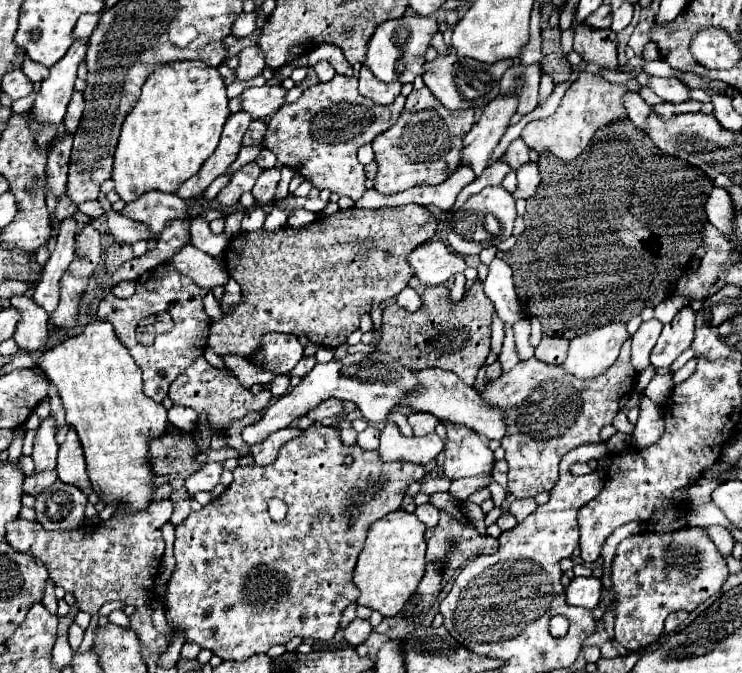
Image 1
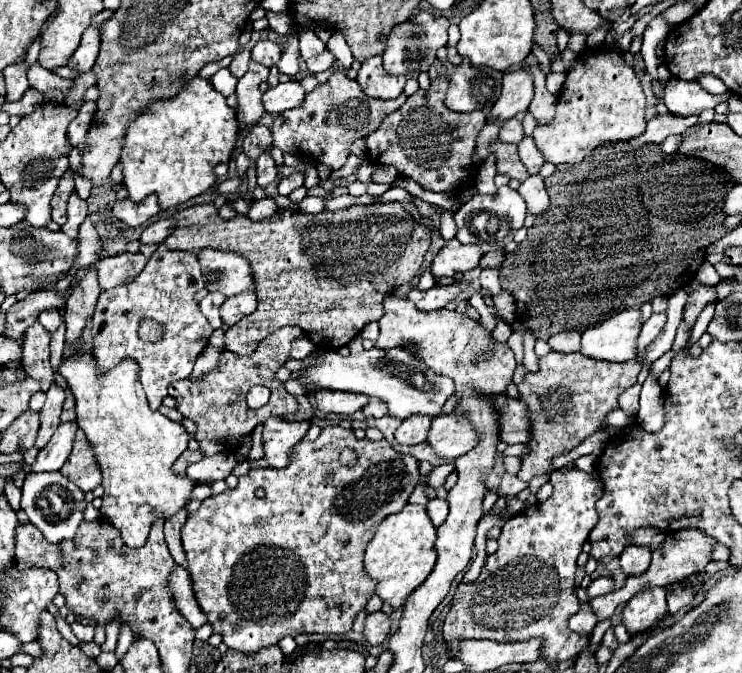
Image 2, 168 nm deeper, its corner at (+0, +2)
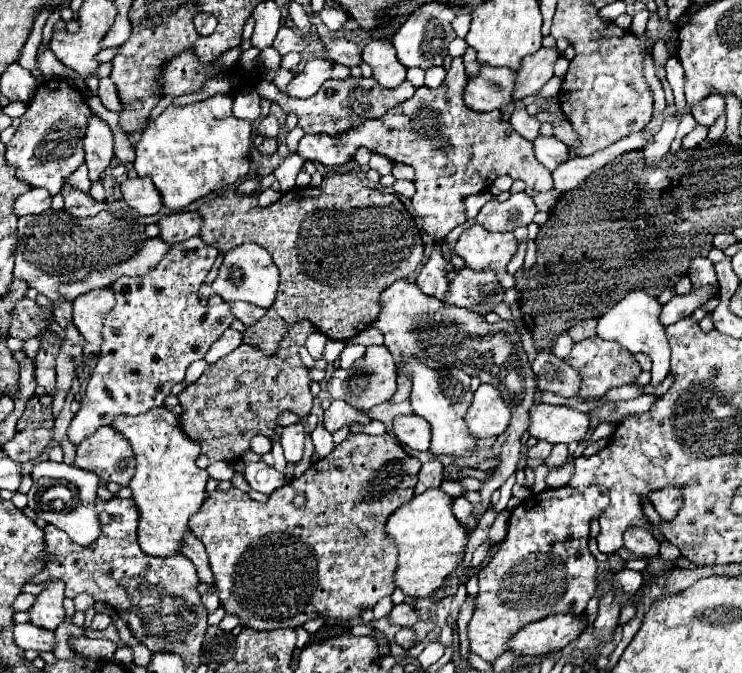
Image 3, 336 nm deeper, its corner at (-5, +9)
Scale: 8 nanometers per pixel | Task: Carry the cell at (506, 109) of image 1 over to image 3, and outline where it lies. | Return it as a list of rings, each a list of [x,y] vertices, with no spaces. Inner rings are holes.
[[[540,47],[536,53],[528,55],[518,69],[518,81],[514,91],[514,103],[522,101],[528,95],[534,95],[542,85],[554,77],[554,63],[560,57],[558,49]]]

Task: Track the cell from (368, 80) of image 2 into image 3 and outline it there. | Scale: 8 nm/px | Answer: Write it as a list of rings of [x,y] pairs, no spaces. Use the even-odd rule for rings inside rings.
[[[372,39],[362,49],[362,59],[374,69],[374,79],[382,87],[398,87],[406,81],[406,67],[396,59],[396,49],[386,39]]]

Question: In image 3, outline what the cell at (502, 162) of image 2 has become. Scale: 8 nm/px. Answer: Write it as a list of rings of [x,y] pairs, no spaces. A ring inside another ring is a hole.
[[[454,57],[452,67],[438,89],[418,87],[412,99],[396,105],[380,119],[360,123],[344,135],[304,135],[296,153],[306,161],[338,167],[348,163],[356,149],[366,147],[372,153],[388,157],[390,161],[410,165],[416,173],[416,195],[412,197],[414,211],[420,215],[424,231],[440,243],[456,225],[466,223],[464,199],[484,191],[500,175],[522,179],[530,197],[554,187],[552,173],[538,163],[532,143],[520,137],[508,121],[502,121],[500,111],[478,113],[464,105],[466,81],[464,61],[462,57]]]

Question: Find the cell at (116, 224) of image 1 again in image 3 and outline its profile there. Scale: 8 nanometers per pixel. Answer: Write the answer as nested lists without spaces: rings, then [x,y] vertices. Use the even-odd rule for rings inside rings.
[[[182,211],[182,213],[166,215],[164,219],[160,219],[158,225],[160,225],[160,237],[166,243],[174,245],[174,243],[180,243],[184,239],[200,235],[202,217],[196,211]]]

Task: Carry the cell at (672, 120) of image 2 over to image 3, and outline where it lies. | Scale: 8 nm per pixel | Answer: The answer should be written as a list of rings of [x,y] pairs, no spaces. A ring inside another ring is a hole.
[[[646,131],[640,133],[632,133],[628,139],[622,139],[620,143],[610,145],[604,151],[598,151],[594,155],[586,155],[586,157],[570,157],[566,163],[562,163],[554,173],[554,189],[558,193],[566,193],[576,189],[590,173],[598,171],[600,167],[608,165],[612,159],[616,159],[618,155],[632,151],[632,149],[640,149],[646,145],[646,141],[650,141],[652,135],[648,135]]]

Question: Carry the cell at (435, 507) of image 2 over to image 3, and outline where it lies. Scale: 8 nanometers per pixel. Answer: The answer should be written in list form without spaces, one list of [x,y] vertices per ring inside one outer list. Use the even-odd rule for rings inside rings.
[[[464,497],[454,499],[452,511],[454,511],[454,515],[456,515],[458,521],[462,521],[462,523],[466,523],[466,525],[472,525],[472,511],[474,511],[474,505],[468,503]]]

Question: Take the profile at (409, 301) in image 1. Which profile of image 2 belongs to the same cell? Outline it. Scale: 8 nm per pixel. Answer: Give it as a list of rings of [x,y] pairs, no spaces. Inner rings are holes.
[[[465,284],[443,286],[443,288],[433,286],[433,288],[427,290],[427,292],[421,292],[421,290],[413,288],[407,298],[409,298],[419,310],[437,310],[437,308],[443,308],[443,306],[447,306],[449,302],[453,302],[461,290],[467,290],[467,286],[465,286]]]

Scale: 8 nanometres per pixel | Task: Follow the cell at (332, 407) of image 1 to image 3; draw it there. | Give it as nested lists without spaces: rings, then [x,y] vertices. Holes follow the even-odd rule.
[[[374,345],[366,349],[366,357],[350,369],[336,369],[328,381],[328,393],[332,399],[342,399],[356,409],[368,411],[384,401],[390,401],[396,393],[396,365],[386,345]]]

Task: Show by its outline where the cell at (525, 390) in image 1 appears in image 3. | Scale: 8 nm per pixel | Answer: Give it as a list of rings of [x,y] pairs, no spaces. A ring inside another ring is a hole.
[[[590,337],[590,339],[578,341],[574,345],[572,353],[566,357],[566,361],[574,369],[578,369],[582,379],[584,379],[578,397],[588,397],[588,399],[600,399],[608,389],[620,387],[620,385],[628,385],[640,375],[640,367],[634,361],[630,351],[624,351],[624,347],[620,347],[620,343],[604,341],[600,337]]]

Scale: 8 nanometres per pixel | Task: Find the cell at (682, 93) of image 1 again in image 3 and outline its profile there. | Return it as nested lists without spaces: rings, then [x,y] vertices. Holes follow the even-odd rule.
[[[710,95],[700,105],[692,107],[692,115],[700,125],[712,127],[720,115],[726,113],[726,99],[722,95]]]

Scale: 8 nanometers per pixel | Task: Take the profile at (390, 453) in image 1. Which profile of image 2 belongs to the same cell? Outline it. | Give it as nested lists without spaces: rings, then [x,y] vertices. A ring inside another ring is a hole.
[[[441,414],[431,422],[427,444],[439,458],[457,458],[477,444],[477,434],[457,414]]]

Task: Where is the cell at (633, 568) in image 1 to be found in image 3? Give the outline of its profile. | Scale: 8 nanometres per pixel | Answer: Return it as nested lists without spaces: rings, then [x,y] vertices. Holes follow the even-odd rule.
[[[630,527],[624,535],[624,547],[630,549],[636,555],[644,555],[644,557],[656,557],[660,543],[654,537],[652,531],[642,529],[642,527]]]

